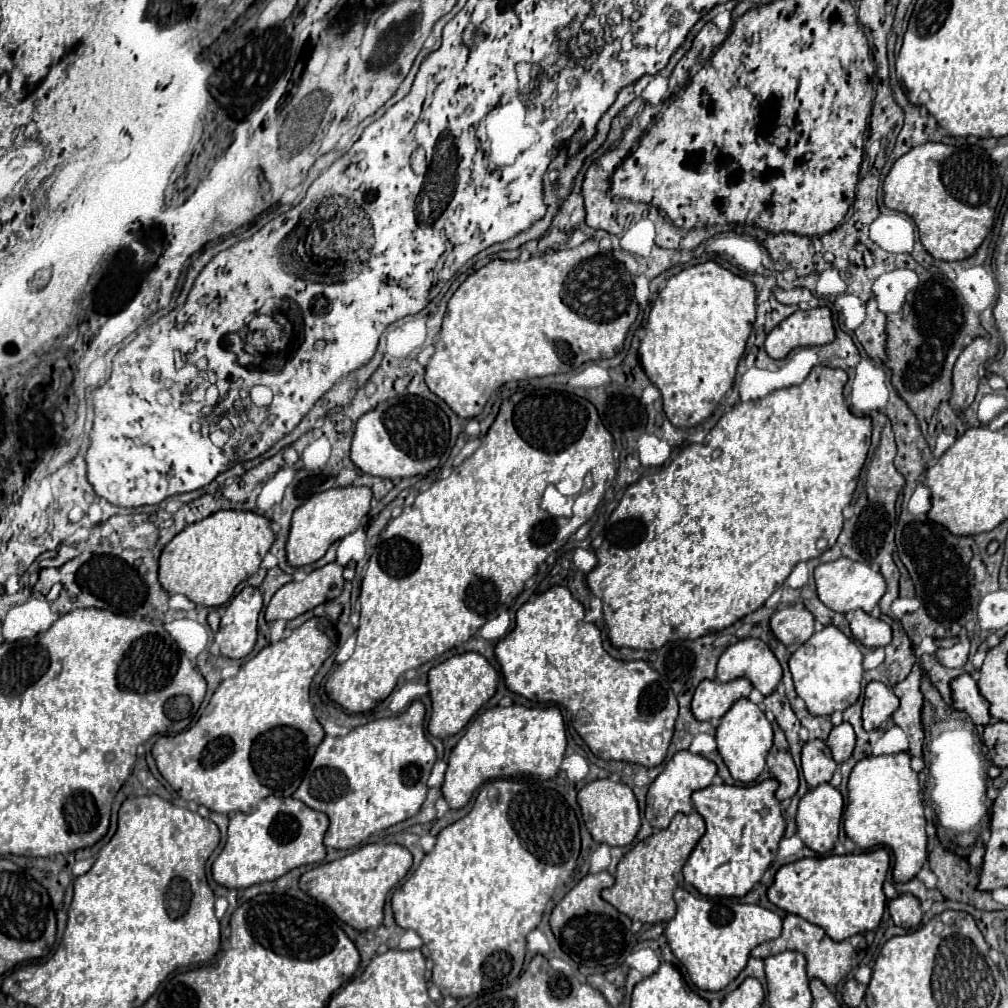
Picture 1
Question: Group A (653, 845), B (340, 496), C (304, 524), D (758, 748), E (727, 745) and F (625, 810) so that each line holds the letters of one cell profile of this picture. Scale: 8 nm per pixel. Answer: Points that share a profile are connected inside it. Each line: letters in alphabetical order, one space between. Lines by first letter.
A
B C
D E
F

